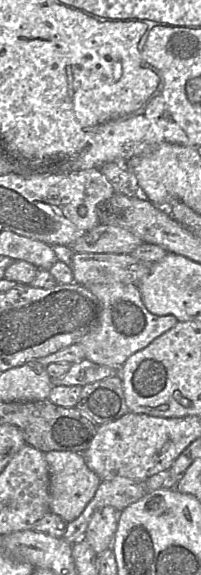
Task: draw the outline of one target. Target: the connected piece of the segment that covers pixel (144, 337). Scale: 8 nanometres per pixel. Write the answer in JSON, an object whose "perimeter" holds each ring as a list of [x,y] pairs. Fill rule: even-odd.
{"perimeter":[[[89,284],[86,287],[102,305],[97,327],[80,341],[85,349],[85,358],[95,363],[120,368],[132,354],[148,346],[178,322],[173,315],[152,314],[145,307],[140,289],[135,284]]]}

